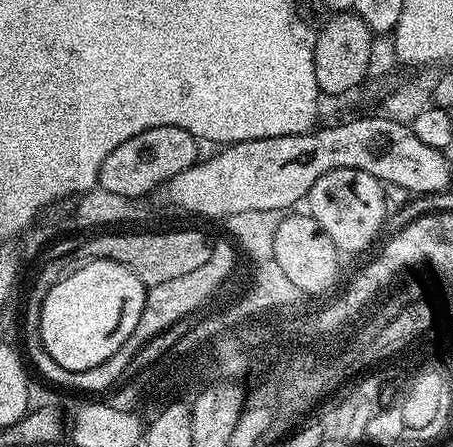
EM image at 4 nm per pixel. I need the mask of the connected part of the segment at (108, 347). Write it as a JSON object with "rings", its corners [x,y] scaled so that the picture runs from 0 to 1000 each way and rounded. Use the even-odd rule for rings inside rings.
{"rings":[[[201,584],[113,644],[93,680],[93,767],[152,832],[192,830],[227,812],[289,749],[316,705],[322,638],[252,584]]]}

